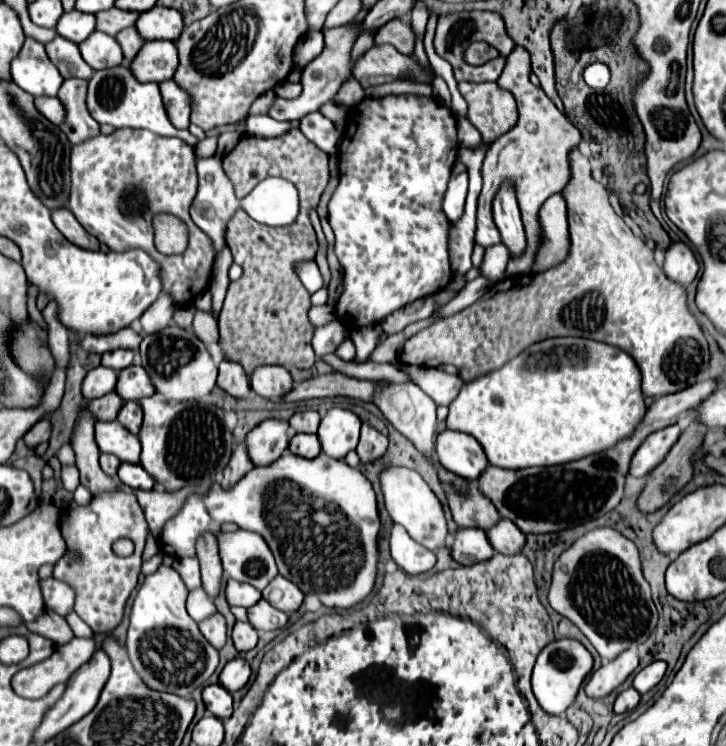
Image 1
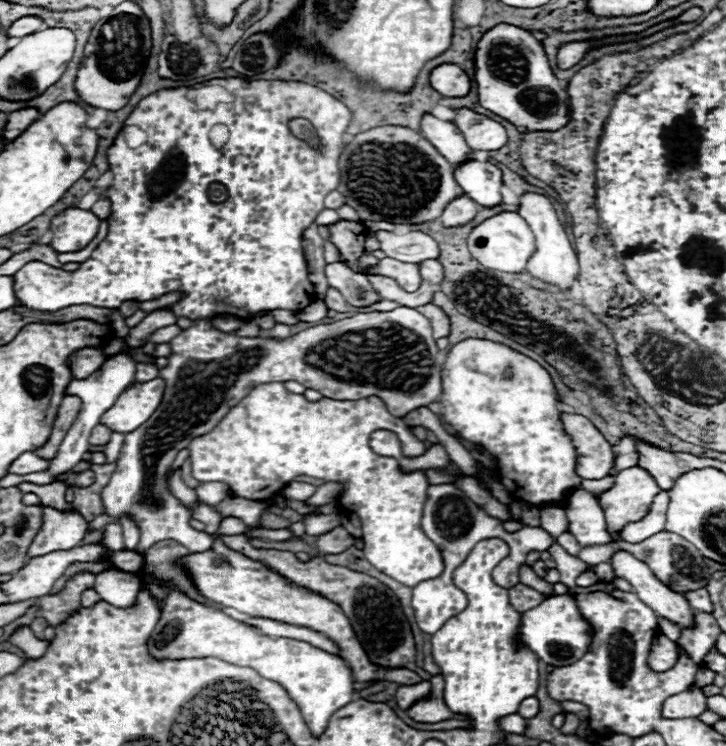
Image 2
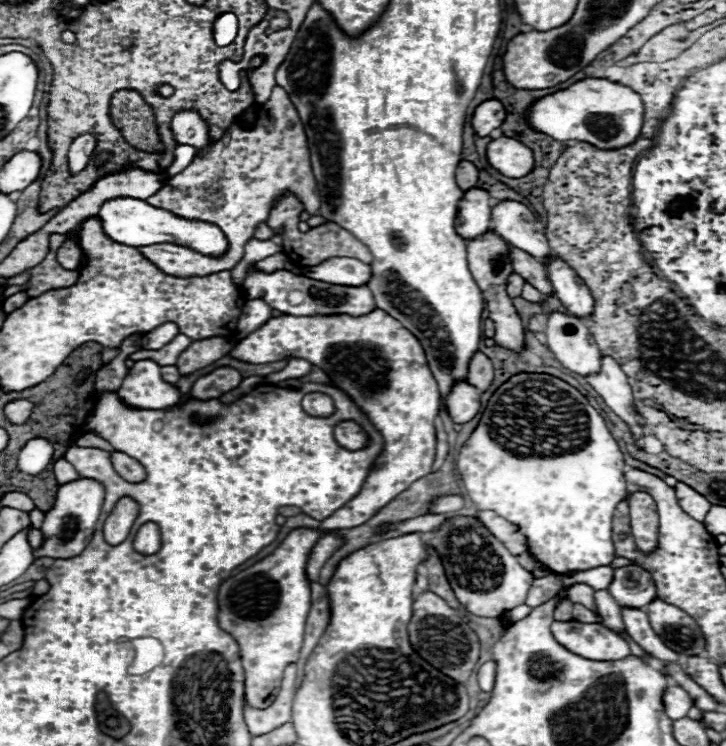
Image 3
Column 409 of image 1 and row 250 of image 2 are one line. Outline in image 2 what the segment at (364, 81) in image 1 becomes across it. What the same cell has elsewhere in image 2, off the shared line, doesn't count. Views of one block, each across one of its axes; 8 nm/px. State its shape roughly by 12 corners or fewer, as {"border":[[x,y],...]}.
{"border":[[70,208],[52,220],[56,252],[82,250],[100,220]]}

